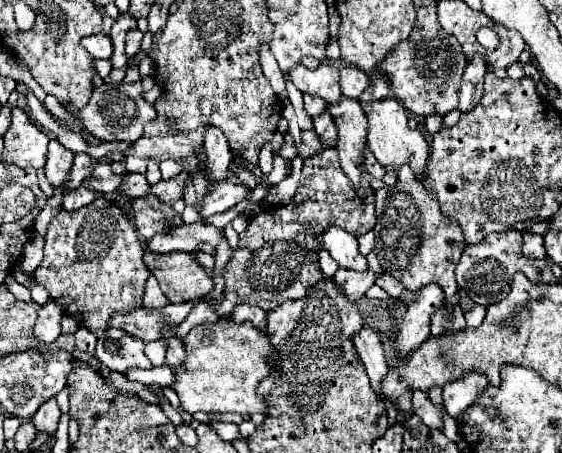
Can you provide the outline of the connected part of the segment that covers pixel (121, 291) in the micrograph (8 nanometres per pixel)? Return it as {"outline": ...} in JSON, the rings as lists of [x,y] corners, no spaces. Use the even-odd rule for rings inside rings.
{"outline":[[[97,197],[87,207],[77,211],[61,209],[51,219],[45,235],[45,259],[33,275],[61,305],[65,315],[75,317],[79,325],[101,335],[113,313],[141,307],[143,287],[149,277],[143,253],[143,243],[125,211],[117,203]]]}

